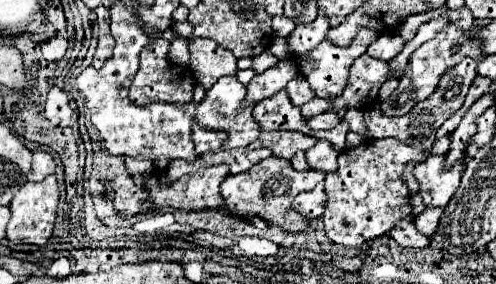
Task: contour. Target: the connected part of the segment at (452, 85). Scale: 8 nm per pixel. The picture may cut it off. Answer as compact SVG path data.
M464 58L458 66L450 68L450 70L442 76L442 80L440 80L436 92L434 92L430 98L426 98L424 102L416 104L414 110L408 112L408 114L404 114L404 116L398 116L398 118L384 116L382 110L380 110L380 104L374 104L374 106L366 108L366 110L364 110L364 122L366 122L368 136L370 136L370 138L390 138L390 136L392 136L392 138L398 138L400 142L404 142L404 144L408 144L408 146L414 146L414 148L426 152L426 156L428 156L428 154L430 154L430 148L432 148L432 144L434 144L434 140L436 140L436 130L438 130L452 114L456 114L456 112L462 108L464 98L466 98L466 94L468 94L468 88L470 88L470 84L472 84L474 78L476 78L476 64L478 64L478 62L472 60L472 58Z

